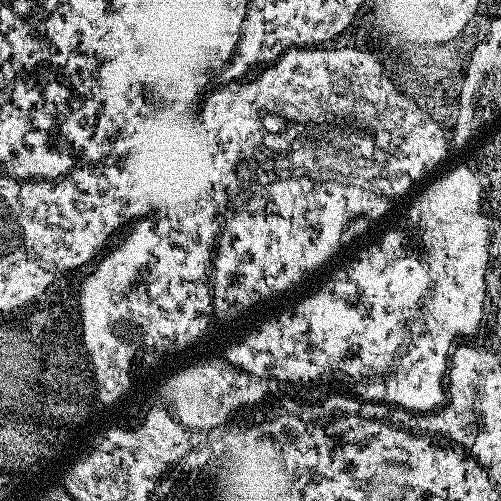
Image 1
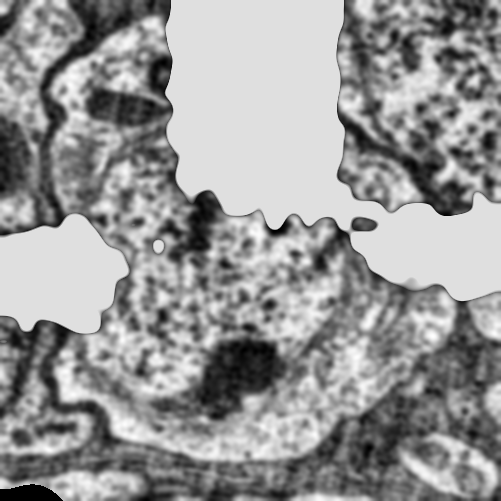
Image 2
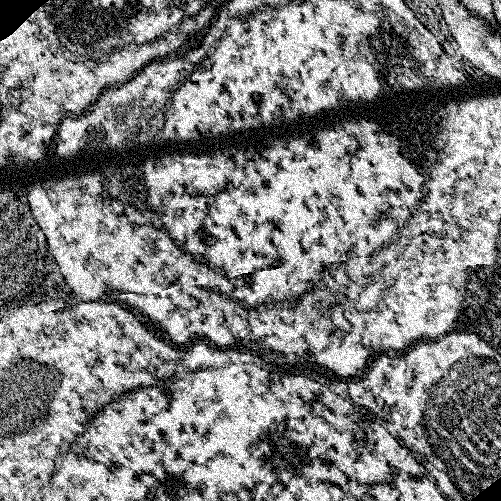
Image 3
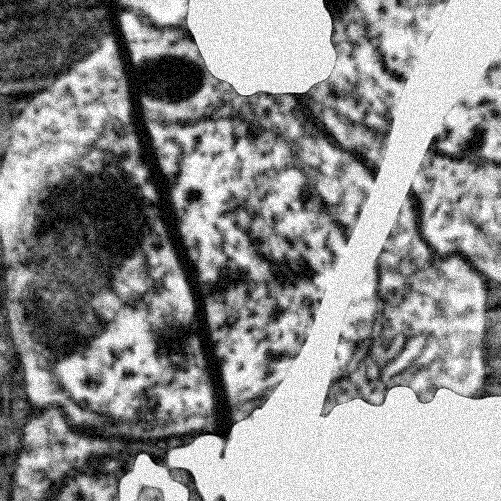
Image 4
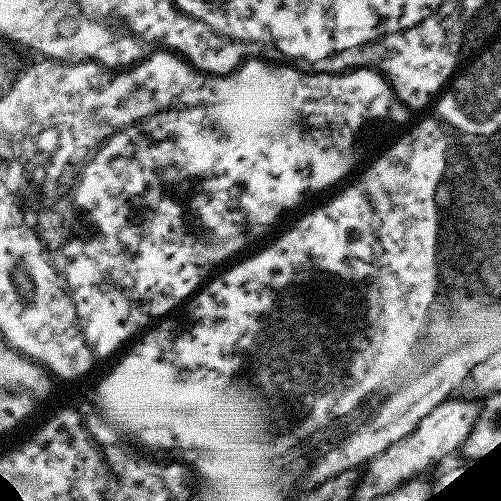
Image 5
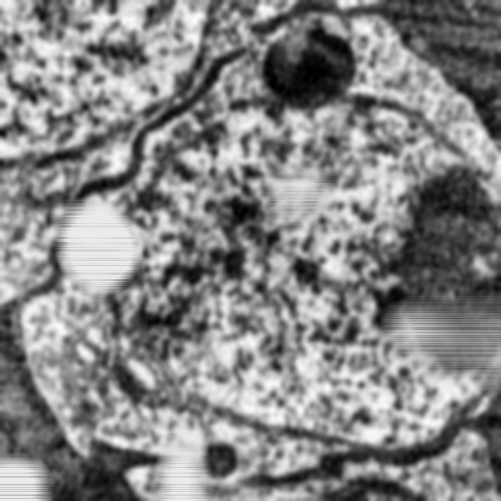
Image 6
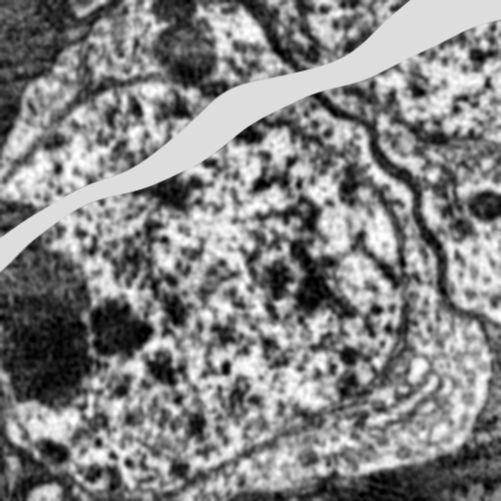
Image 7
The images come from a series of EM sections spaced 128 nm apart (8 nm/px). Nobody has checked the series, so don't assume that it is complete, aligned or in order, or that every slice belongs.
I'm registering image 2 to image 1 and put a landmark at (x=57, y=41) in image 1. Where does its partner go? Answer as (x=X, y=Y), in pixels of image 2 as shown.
(x=480, y=29)

